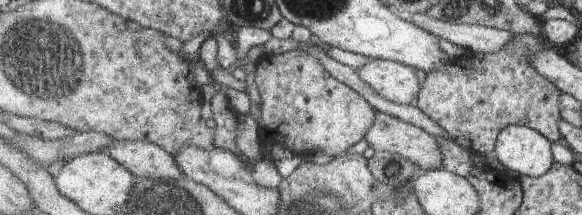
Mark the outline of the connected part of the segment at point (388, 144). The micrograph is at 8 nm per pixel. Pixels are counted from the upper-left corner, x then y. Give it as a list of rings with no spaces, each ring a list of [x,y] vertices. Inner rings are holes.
[[[378,112],[378,119],[375,120],[375,126],[367,132],[365,139],[375,152],[400,154],[403,158],[411,160],[413,164],[417,164],[425,172],[444,168],[442,145],[439,144],[439,140],[435,135],[414,124],[409,124],[407,121],[389,116],[389,114]]]

